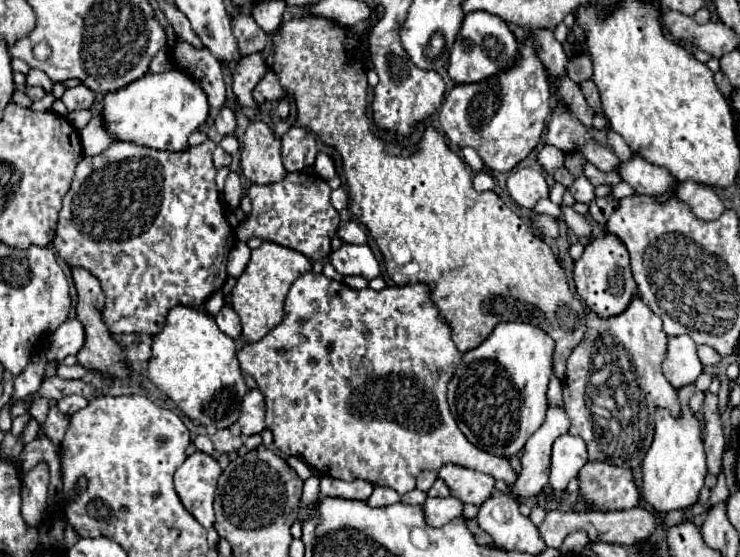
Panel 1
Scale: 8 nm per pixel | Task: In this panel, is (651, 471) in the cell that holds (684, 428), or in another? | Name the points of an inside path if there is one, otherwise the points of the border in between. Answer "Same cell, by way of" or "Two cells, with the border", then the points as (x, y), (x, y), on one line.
Same cell, by way of (652, 456)

